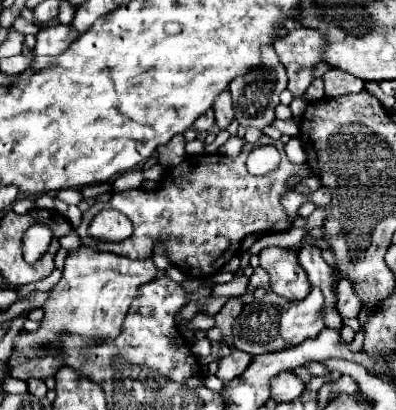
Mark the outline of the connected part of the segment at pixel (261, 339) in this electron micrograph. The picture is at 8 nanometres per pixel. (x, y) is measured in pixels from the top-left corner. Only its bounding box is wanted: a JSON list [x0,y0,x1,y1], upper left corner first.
[235,287,325,355]

